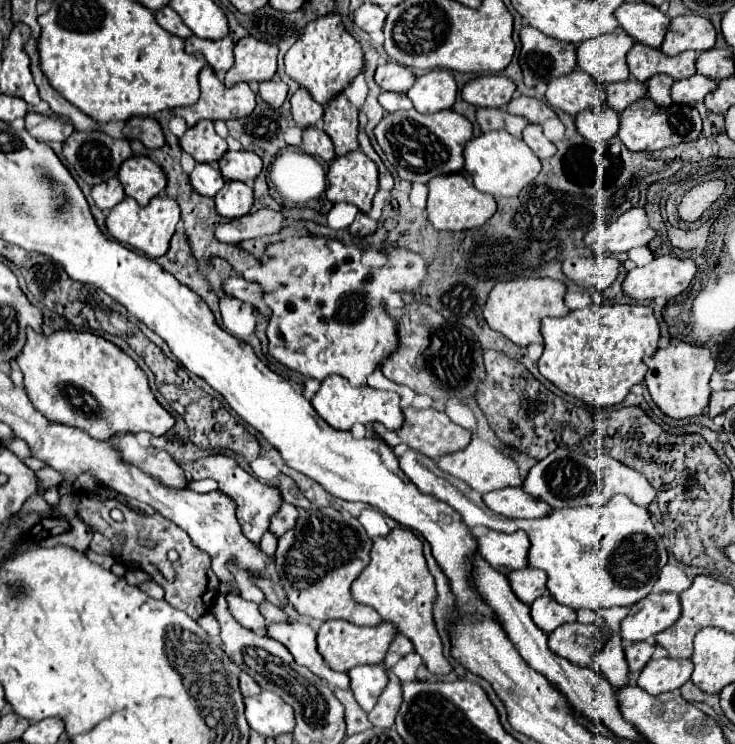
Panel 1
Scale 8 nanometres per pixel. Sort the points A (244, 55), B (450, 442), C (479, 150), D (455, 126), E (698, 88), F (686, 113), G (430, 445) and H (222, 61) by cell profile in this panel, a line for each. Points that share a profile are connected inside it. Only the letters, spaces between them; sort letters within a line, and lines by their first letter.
A
B G
C
D
E
F
H

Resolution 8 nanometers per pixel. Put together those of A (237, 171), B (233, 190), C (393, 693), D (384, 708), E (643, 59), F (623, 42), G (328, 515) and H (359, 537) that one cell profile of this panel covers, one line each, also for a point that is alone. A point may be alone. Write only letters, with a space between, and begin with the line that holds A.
A
B
C D
E
F
G H

